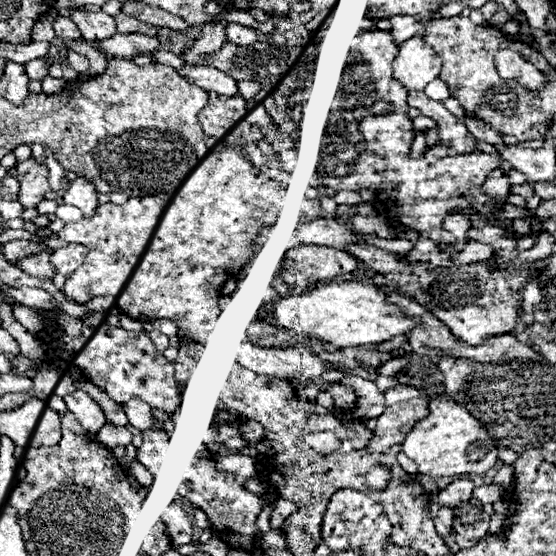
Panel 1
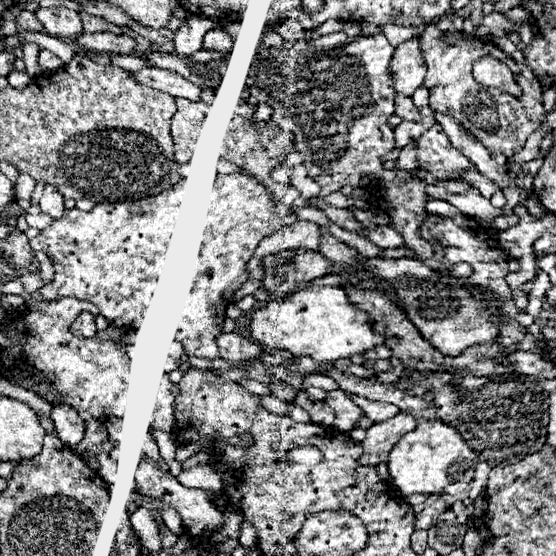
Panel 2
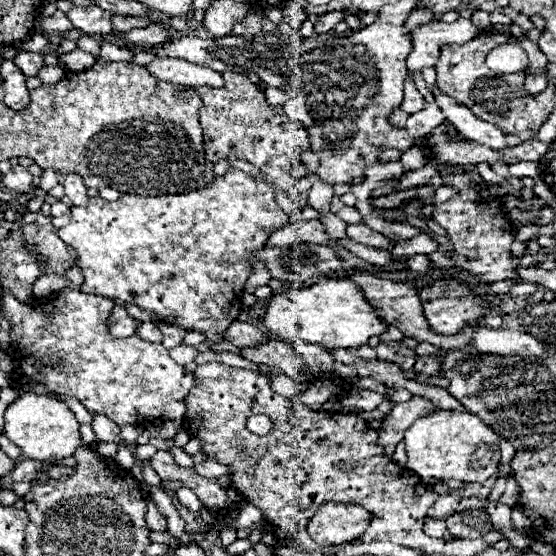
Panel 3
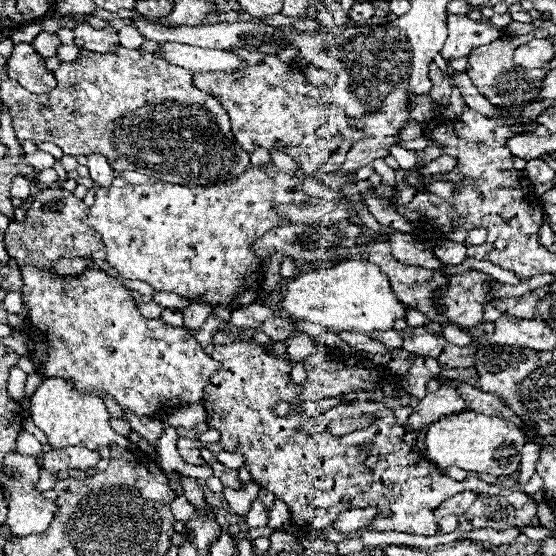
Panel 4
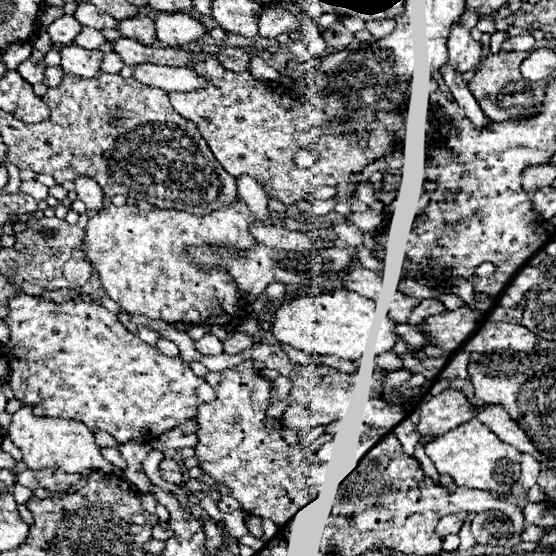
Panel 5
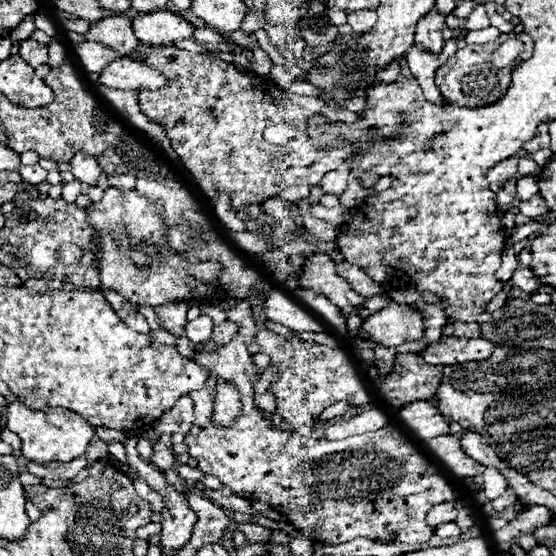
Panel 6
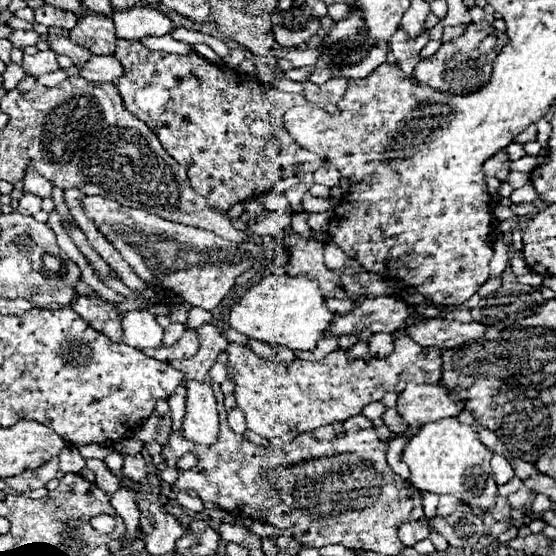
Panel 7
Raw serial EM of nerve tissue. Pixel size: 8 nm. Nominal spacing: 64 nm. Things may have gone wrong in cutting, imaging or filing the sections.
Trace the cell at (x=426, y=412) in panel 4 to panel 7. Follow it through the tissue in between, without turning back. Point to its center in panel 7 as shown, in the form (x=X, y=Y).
(x=421, y=403)

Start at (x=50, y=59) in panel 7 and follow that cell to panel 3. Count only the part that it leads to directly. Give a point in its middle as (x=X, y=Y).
(x=76, y=61)

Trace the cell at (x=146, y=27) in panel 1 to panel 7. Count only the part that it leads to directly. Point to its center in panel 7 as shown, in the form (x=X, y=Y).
(x=98, y=32)

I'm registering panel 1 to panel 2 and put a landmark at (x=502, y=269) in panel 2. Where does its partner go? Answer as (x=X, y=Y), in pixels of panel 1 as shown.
(x=517, y=250)

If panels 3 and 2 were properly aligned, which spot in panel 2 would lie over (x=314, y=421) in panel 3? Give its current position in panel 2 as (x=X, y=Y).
(x=300, y=437)

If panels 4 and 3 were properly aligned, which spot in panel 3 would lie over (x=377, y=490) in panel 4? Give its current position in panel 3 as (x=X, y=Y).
(x=361, y=502)

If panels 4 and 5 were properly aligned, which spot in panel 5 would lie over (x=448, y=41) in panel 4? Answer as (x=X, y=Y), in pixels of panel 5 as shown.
(x=448, y=59)

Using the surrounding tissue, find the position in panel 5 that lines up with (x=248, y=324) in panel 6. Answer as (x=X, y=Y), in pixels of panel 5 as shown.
(x=253, y=341)

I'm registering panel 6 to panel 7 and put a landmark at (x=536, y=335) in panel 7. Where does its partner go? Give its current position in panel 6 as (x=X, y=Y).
(x=539, y=355)

